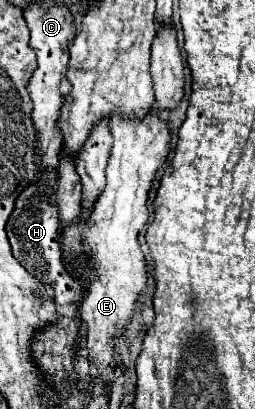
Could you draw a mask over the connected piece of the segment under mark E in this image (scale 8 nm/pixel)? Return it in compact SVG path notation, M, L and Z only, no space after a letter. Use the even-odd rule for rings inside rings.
M155 109L149 111L145 119L137 119L137 123L133 123L133 119L117 119L117 115L113 115L111 133L115 143L107 165L107 185L95 203L89 229L85 231L85 253L95 261L97 273L87 287L89 291L83 299L85 303L81 303L85 337L79 335L77 339L77 343L83 339L87 345L87 359L93 367L91 375L101 377L105 383L115 379L115 371L119 367L117 341L121 341L123 333L129 329L137 301L147 289L149 271L137 237L149 219L145 201L157 169L167 159L171 141L167 121Z

